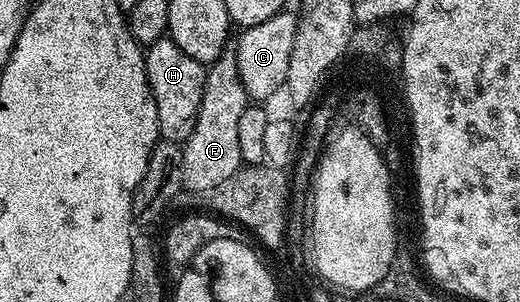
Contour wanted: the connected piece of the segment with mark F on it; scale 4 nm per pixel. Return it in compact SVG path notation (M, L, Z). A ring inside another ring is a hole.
M223 55L208 66L203 87L203 99L195 123L195 131L183 143L183 167L181 184L193 193L202 193L211 187L219 187L223 179L231 179L243 162L239 155L239 115L251 104L249 92L239 79L237 58Z

